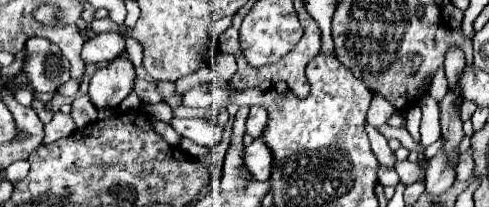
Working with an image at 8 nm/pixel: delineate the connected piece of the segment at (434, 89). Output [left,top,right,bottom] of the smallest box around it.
[429,66,448,97]

